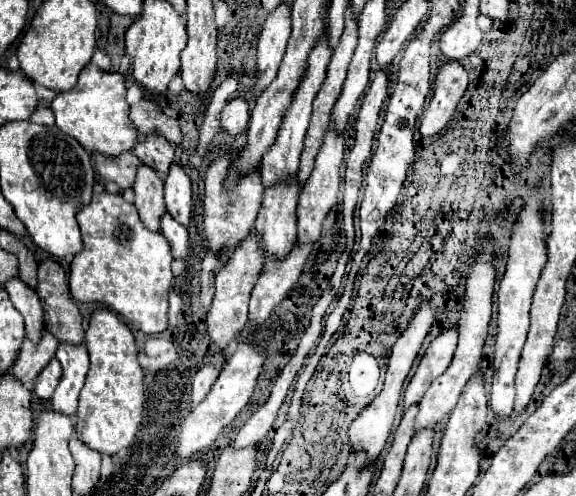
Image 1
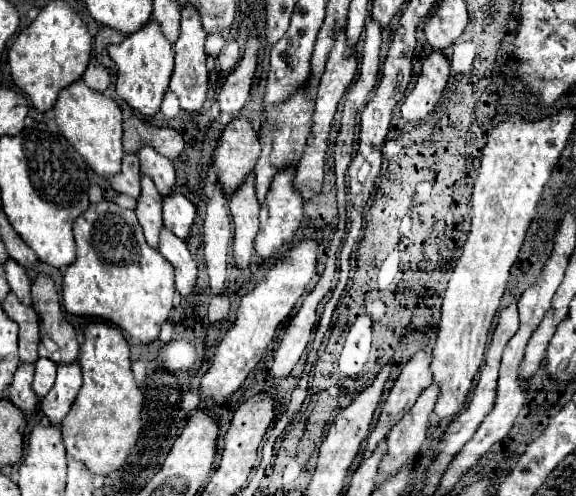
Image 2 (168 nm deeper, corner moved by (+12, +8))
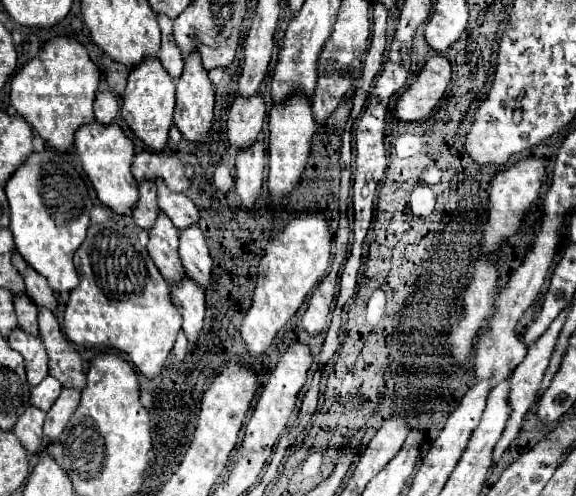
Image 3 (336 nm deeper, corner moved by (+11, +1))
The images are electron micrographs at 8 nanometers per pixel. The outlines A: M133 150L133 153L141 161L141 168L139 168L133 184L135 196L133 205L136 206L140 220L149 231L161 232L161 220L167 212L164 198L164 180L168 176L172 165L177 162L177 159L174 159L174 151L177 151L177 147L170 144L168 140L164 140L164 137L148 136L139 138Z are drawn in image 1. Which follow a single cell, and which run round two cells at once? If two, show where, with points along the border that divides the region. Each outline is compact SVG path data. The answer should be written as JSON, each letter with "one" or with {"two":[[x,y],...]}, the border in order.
{"A":{"two":[[141,164],[146,164],[163,180]]}}

